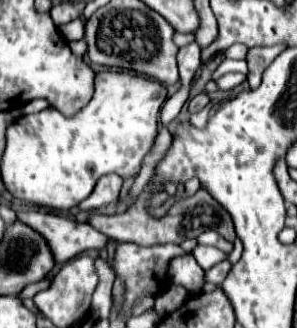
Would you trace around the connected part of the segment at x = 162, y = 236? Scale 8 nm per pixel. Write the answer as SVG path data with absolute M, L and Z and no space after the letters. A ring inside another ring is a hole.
M196 192L194 196L174 204L170 208L168 216L162 218L162 220L154 220L154 218L150 218L146 214L146 204L144 204L144 198L142 198L142 202L138 202L134 208L128 208L126 212L116 214L116 216L88 212L88 224L94 226L98 232L106 234L112 240L136 242L136 244L164 244L164 242L180 244L180 242L184 242L188 238L196 238L198 234L202 234L204 230L210 230L210 228L220 232L228 242L236 240L232 216L208 192Z

